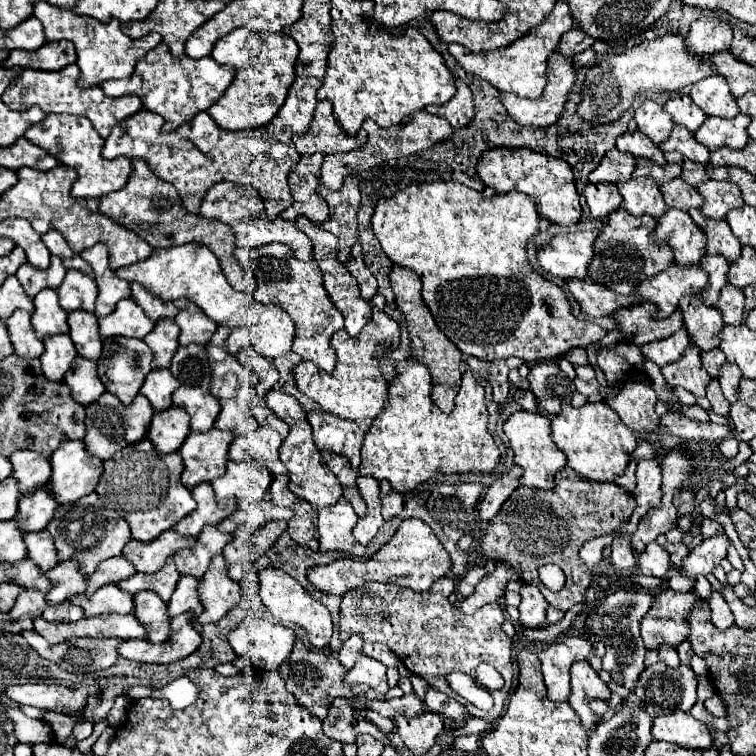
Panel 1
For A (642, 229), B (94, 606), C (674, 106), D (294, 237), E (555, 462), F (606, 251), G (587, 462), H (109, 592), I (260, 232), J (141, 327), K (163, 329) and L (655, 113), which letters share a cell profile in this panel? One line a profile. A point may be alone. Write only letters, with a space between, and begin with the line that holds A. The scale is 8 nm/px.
A F
B H
C
D I
E
G
J
K
L

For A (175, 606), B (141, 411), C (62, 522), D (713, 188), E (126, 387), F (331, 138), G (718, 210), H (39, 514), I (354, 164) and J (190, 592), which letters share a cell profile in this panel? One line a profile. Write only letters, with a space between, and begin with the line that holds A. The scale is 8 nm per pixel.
A J
B
C
D G
E
F
H
I

